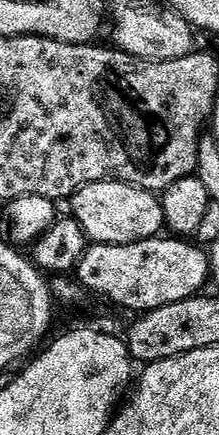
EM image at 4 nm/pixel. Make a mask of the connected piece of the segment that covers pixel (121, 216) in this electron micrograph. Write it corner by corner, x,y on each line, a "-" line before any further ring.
104,180
83,187
71,200
72,217
83,226
92,243
126,245
156,237
163,229
165,219
160,199
152,192
116,180

